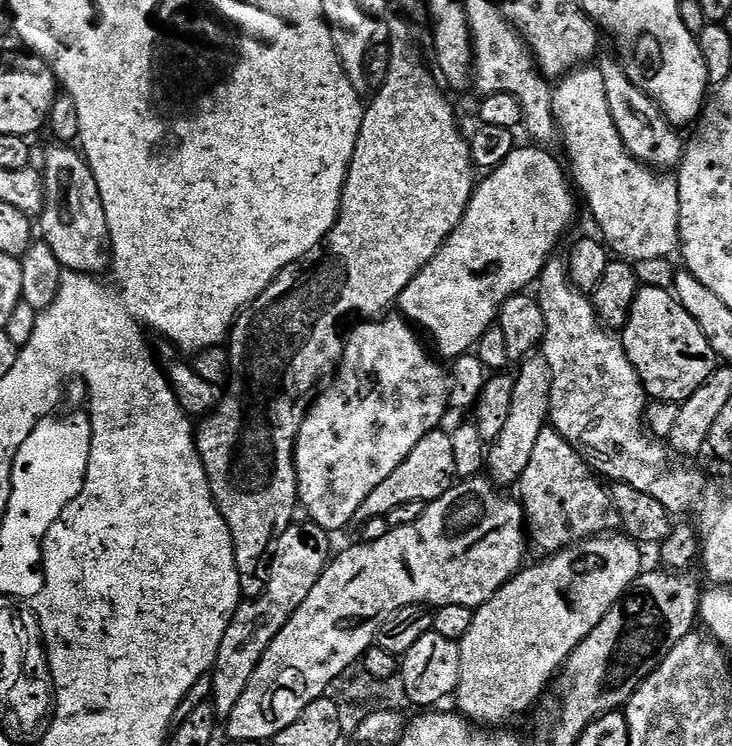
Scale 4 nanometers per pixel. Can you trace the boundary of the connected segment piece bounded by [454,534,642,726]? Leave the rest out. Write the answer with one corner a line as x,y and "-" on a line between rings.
626,534
593,536
591,540
583,540
541,559
544,561
533,568
519,569
515,576
500,585
481,608
475,609
470,630
466,630
458,642
462,670
454,701
459,715
477,726
504,726
507,720
522,715
543,694
552,675
554,680
568,663
568,655
592,633
602,618
606,618
613,606
623,601
624,593
640,577
640,552
641,545

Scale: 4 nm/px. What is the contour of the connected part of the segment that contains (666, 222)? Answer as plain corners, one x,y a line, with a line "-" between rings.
599,67
578,68
559,81
552,93
552,109
556,114
558,132
562,140
564,136
564,148
568,151
568,160
572,163
571,175
574,180
576,175
581,188
579,191
582,196
584,191
584,196
588,199
588,208
592,211
597,226
600,227
599,235
607,241
611,251
619,259
629,262
666,260
675,257
680,247
678,186
675,179
667,180
664,177
667,175
640,164
626,150
622,134
618,134
618,126
614,124
614,114
610,112
610,101
606,96
606,78
602,78

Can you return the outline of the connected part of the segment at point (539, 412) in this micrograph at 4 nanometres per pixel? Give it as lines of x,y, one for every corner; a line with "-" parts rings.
531,356
519,365
516,372
513,395
510,397
510,415
502,425
502,434
491,441
486,452
486,472
493,485
519,485
520,475
526,470
534,445
542,430
549,427
552,410
553,371
542,356

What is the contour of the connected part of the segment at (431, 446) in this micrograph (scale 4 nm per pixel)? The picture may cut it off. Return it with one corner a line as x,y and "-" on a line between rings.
444,430
431,432
426,434
426,438
422,438
422,442
418,442
418,446
414,446
406,462
402,462
402,466
398,466
398,470
394,470
394,474
390,474
390,478
386,478
386,482
382,482
382,486
377,486
370,494
370,498
366,498
362,506
358,506
356,520
363,522
370,518
388,517
390,510
406,506
406,502
435,502
439,496
446,495
457,480
454,470
454,442
451,435

